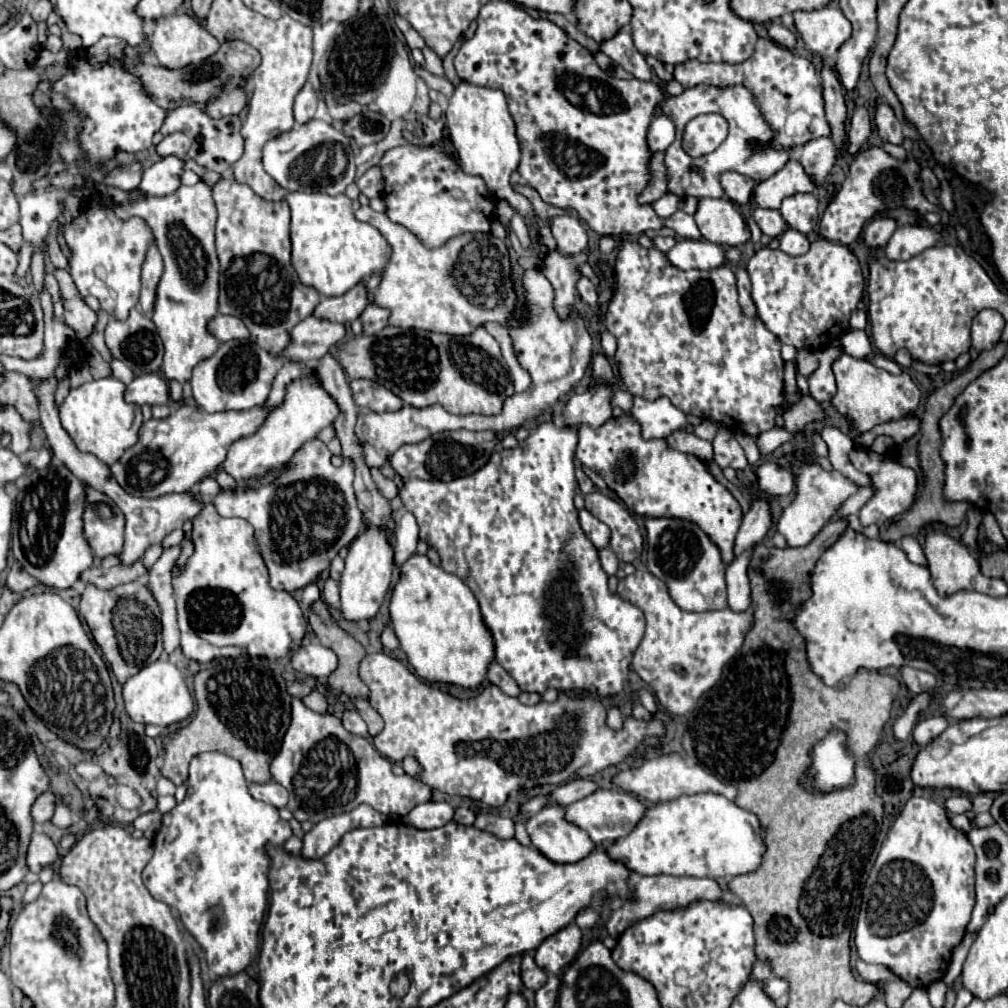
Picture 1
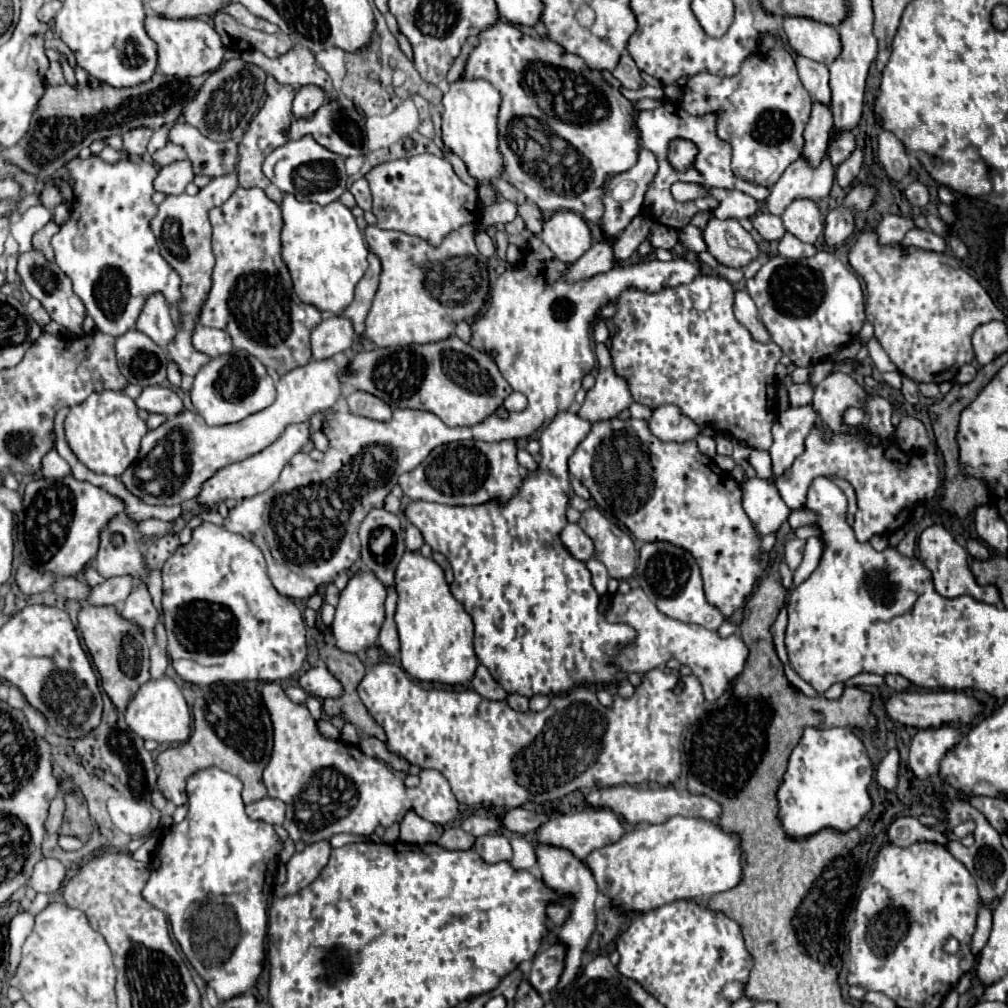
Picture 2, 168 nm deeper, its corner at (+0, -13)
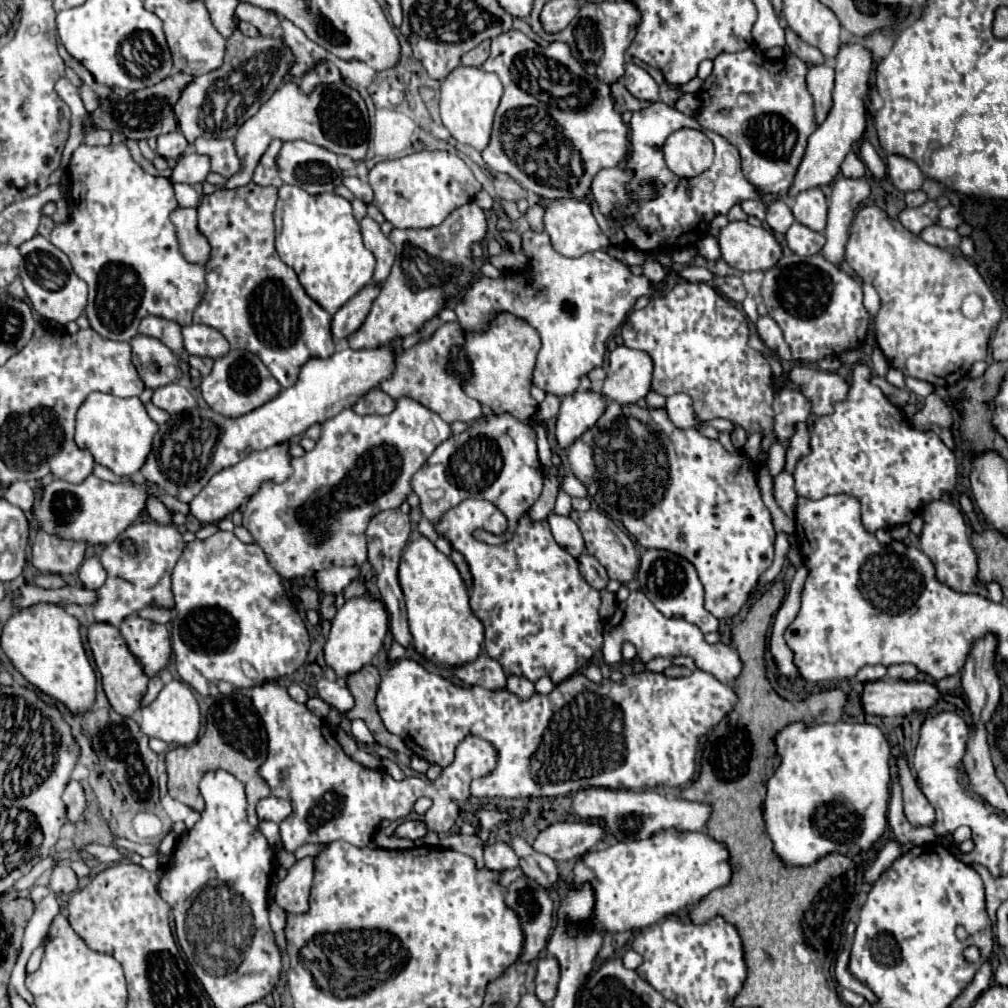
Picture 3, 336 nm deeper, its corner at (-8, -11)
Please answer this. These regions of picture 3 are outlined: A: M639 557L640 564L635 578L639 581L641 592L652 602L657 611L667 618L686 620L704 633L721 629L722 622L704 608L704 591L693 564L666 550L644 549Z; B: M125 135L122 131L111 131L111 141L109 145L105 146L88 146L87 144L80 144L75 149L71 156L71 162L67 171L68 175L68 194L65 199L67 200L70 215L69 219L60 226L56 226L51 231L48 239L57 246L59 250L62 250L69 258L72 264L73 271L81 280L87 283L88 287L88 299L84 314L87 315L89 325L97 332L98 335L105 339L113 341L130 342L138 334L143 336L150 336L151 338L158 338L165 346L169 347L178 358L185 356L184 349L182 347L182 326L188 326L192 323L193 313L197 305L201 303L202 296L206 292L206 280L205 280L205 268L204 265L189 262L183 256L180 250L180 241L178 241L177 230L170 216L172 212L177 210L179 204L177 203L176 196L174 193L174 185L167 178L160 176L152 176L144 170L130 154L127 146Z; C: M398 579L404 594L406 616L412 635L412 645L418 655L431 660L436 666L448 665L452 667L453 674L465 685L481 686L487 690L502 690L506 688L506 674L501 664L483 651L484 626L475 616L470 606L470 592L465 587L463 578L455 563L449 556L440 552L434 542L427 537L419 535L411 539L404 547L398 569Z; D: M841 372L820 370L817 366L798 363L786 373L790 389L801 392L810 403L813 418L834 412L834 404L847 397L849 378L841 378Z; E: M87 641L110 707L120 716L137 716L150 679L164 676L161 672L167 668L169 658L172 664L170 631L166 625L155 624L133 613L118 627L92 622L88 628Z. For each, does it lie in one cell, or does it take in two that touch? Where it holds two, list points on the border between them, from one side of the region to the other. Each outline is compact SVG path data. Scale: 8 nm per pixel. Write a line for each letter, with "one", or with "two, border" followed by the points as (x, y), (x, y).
A: one
B: two, border (181, 327), (171, 319), (147, 315), (139, 323), (138, 333)
C: two, border (482, 649), (471, 661), (452, 667)
D: one
E: two, border (118, 627), (117, 629), (126, 647), (149, 679)

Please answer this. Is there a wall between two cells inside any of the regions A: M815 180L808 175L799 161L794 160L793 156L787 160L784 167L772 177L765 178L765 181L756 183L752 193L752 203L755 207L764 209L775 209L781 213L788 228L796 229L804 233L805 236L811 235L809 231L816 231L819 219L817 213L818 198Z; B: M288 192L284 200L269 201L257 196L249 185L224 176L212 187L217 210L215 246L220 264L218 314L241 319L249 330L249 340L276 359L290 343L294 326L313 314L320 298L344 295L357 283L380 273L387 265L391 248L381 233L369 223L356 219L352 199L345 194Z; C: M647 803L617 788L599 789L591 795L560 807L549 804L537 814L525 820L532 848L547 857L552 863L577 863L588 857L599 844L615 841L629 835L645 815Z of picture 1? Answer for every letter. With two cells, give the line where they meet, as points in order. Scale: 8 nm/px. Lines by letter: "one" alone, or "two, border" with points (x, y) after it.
A: two, border (814, 192), (797, 192), (787, 196), (781, 202), (778, 210)
B: two, border (285, 198), (289, 208), (290, 265), (296, 276), (304, 284), (312, 286), (321, 296)
C: two, border (564, 808), (563, 815), (570, 822), (576, 824), (597, 846)

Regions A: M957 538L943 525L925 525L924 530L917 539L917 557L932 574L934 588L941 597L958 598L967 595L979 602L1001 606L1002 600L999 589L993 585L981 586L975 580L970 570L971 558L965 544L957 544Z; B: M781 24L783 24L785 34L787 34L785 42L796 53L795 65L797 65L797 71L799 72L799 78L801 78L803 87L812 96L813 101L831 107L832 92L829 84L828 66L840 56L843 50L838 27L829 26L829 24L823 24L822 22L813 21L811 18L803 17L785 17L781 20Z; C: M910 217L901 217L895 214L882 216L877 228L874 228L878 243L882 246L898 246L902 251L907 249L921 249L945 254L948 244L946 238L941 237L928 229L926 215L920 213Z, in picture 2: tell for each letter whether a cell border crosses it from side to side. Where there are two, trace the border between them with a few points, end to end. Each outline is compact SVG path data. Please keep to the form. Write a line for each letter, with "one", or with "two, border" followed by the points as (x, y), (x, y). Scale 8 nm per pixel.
A: one
B: two, border (796, 55), (820, 61), (827, 67)
C: two, border (927, 229), (912, 227), (904, 234), (899, 242), (900, 244)

